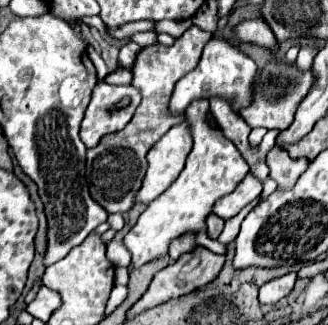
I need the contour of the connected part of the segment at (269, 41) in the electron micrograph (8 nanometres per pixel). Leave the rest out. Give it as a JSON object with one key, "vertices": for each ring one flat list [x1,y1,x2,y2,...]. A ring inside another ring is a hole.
{"vertices":[[258,17,258,19,250,19,250,21,242,21,238,25,238,39,254,43,254,45,262,45,266,49,276,49,278,41,270,31,272,29,266,25,266,21,262,17]]}

